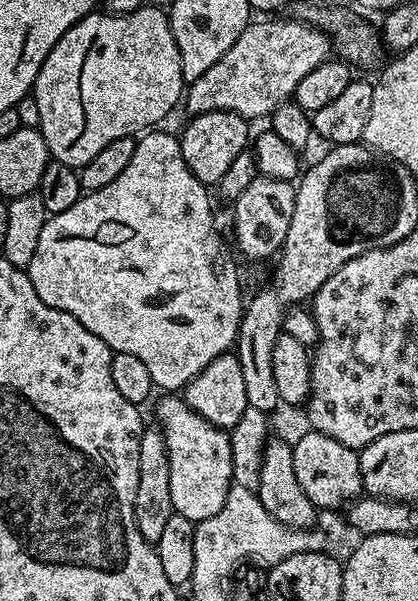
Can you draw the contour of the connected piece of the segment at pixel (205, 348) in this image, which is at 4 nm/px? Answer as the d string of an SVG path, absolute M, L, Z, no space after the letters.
M149 130L137 140L135 154L131 154L131 162L115 178L115 182L107 182L94 192L87 192L81 199L71 206L71 210L63 210L59 214L49 216L43 226L43 234L39 234L39 246L35 246L35 258L31 258L27 269L31 278L31 286L35 286L35 294L47 306L55 310L63 310L71 314L95 338L103 338L107 346L114 352L123 354L135 354L147 370L151 370L151 378L158 389L166 393L173 394L184 389L186 384L190 384L193 379L207 366L207 362L215 362L224 352L230 351L236 345L237 331L241 328L241 317L243 315L243 300L241 304L241 280L237 277L237 268L229 261L229 256L225 253L225 248L221 245L221 236L217 233L217 228L213 225L213 204L209 201L210 189L191 174L187 162L183 162L183 150L181 141L176 135L169 132L157 132L161 130Z

